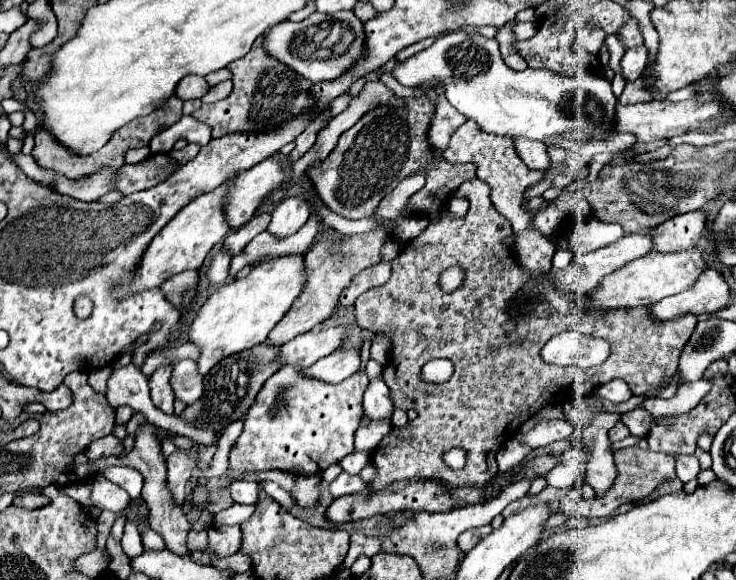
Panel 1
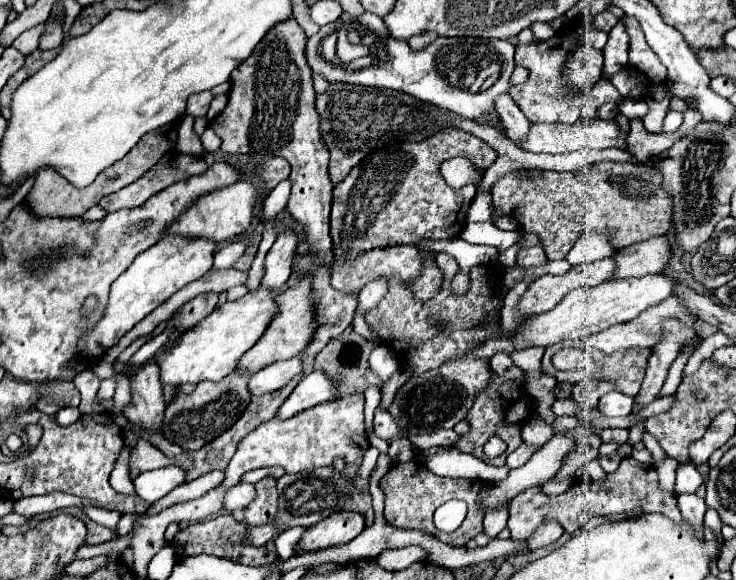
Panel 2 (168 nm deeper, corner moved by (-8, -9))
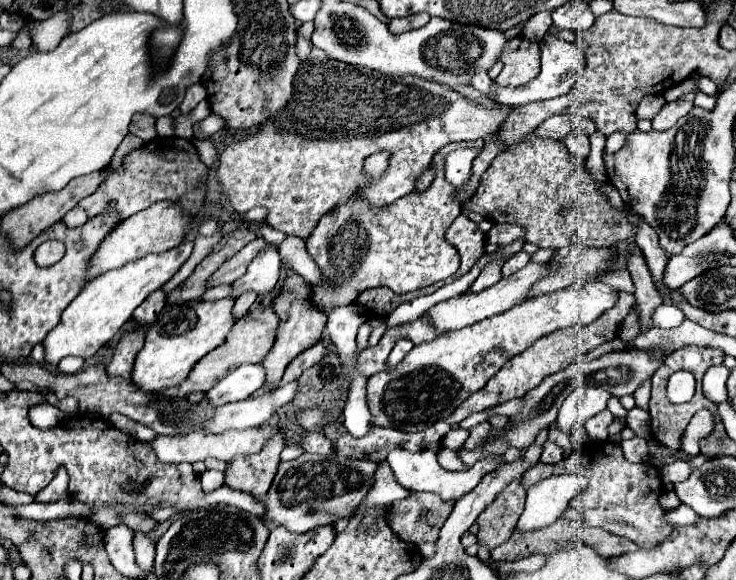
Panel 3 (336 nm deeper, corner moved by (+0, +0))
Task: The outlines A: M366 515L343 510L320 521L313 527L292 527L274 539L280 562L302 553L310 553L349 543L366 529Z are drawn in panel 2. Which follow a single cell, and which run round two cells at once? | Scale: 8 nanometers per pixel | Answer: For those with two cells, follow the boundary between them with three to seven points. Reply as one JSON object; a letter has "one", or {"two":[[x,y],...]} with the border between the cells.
{"A":{"two":[[305,528],[298,539],[298,547],[293,552],[294,555]]}}

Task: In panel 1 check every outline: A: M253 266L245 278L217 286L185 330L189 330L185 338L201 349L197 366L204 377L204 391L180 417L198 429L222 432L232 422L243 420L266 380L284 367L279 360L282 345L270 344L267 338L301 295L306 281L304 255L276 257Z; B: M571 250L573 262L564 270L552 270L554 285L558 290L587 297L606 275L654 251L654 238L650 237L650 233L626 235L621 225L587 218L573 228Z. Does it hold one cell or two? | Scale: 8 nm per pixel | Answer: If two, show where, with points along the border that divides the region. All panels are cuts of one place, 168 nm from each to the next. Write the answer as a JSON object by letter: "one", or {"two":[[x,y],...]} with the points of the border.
{"A":{"two":[[266,341],[223,357],[203,376]]},"B":{"two":[[626,235],[590,251],[574,255]]}}

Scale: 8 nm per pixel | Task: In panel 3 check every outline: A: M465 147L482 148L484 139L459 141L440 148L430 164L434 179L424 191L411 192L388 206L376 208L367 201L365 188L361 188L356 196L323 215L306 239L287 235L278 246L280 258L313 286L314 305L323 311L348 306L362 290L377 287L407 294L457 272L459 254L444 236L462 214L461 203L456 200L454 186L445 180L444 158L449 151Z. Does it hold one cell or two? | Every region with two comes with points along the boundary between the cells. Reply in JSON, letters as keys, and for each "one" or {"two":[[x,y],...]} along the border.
{"A":{"two":[[306,239],[306,251],[320,270],[323,279],[319,285],[313,286]]}}

